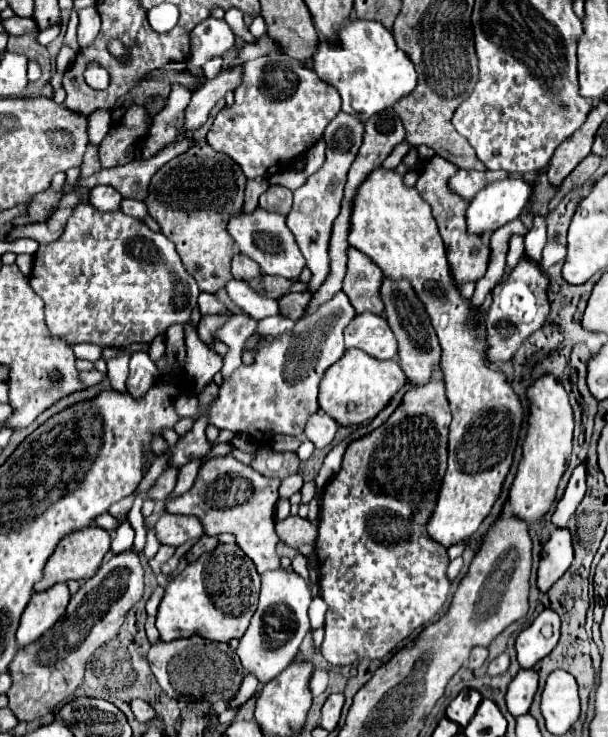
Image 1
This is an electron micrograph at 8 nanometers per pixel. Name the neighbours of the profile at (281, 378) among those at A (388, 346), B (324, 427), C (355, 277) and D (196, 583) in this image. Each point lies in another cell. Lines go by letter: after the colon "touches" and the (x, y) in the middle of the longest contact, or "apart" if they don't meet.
A: touches (344, 330)
B: touches (307, 421)
C: touches (349, 301)
D: apart

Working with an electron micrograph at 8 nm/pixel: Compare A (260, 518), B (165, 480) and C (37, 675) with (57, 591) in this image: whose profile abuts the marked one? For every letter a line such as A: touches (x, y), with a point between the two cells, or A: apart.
A: apart
B: apart
C: touches (50, 628)

